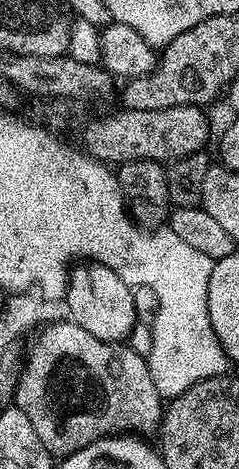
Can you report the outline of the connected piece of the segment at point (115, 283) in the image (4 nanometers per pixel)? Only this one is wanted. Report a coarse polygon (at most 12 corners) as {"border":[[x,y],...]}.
{"border":[[115,270],[68,273],[68,319],[121,342],[137,324],[134,289]]}

